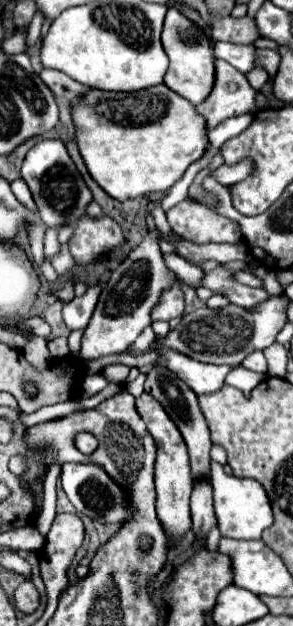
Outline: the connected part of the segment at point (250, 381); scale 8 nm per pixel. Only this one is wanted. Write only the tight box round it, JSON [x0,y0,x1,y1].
[225,366,265,392]

